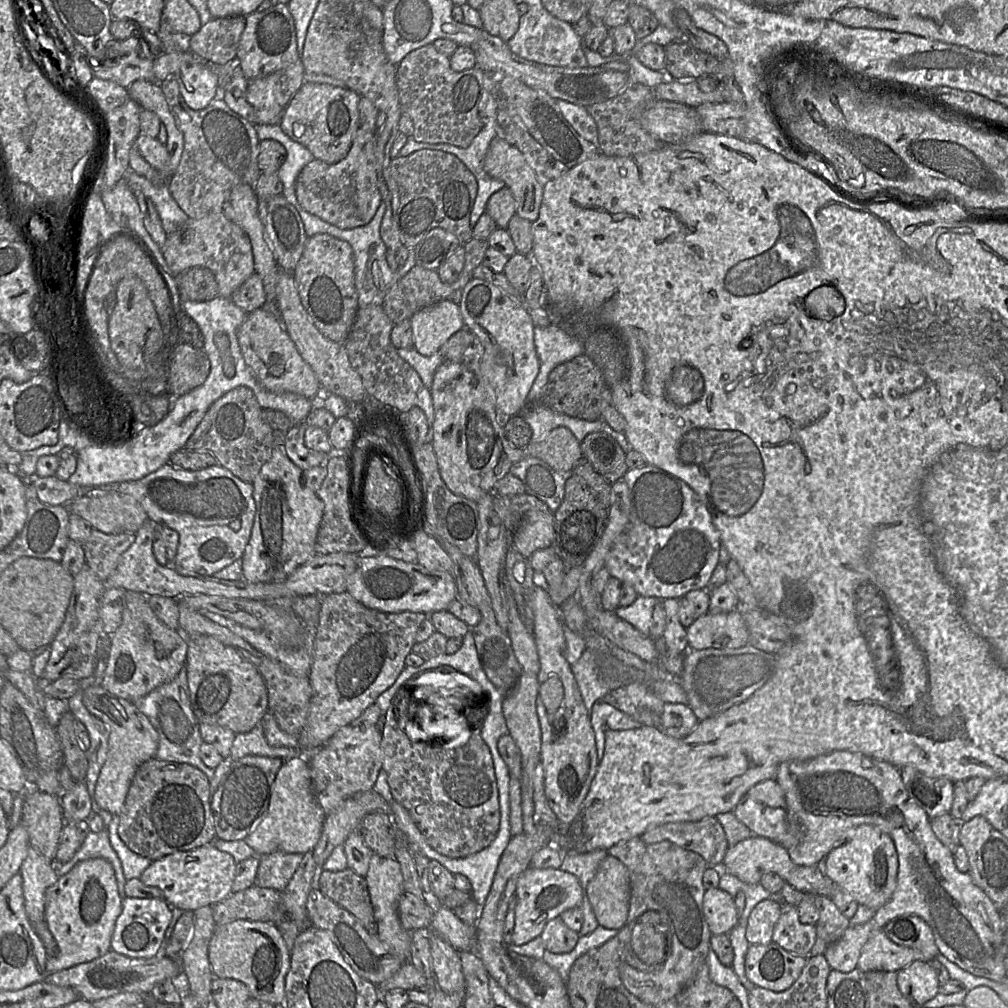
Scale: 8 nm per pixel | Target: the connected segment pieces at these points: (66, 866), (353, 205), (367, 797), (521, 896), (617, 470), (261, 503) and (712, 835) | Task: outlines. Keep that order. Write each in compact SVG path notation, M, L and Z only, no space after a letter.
M107 829L97 833L90 830L74 856L68 862L57 865L58 874L64 875L79 862L92 858L103 858L112 865L118 891L124 898L125 876L119 857L111 846Z
M360 125L346 157L337 163L314 158L300 171L295 192L303 209L340 229L368 224L382 202L378 187L377 131Z
M371 789L347 798L326 815L320 840L313 849L319 869L323 868L335 847L343 845L347 836L359 828L364 816L372 812L390 813L390 807L390 803Z
M528 867L519 877L516 887L517 904L512 944L522 945L541 935L546 924L565 910L580 906L582 888L579 879L561 868Z
M606 432L588 434L581 442L581 449L593 468L611 484L623 479L629 469L625 461L626 452Z
M284 445L274 447L271 458L262 466L252 484L256 513L251 536L242 557L243 578L250 583L280 582L316 554L316 538L324 503L316 492L304 486L303 470L288 458Z
M706 817L695 822L656 825L640 838L647 844L670 841L699 854L709 866L722 864L729 849L724 829L716 817Z

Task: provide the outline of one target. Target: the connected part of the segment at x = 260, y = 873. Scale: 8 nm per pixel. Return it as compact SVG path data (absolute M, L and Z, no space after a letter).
M275 851L259 856L254 886L272 888L282 892L292 879L303 855Z

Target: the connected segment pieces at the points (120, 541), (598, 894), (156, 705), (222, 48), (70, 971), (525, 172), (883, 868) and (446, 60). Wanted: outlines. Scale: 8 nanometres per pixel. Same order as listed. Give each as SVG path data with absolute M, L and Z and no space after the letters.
M92 528L83 545L86 565L105 582L116 569L121 555L135 539L136 533L106 534Z
M608 854L587 886L587 894L598 921L605 928L621 929L627 922L630 876L627 867Z
M184 666L172 681L155 688L133 703L148 717L158 732L159 745L155 758L163 761L191 764L205 773L211 781L215 776L215 769L206 766L200 758L200 746L204 741L200 735L200 723L190 702L186 667Z
M244 16L213 18L191 36L190 51L216 63L236 61Z
M114 950L71 968L51 972L45 981L58 986L71 987L79 999L94 1002L123 992L151 994L153 987L166 979L173 979L181 973L181 965L170 957L159 954L152 958L132 958Z
M498 136L494 137L484 160L484 170L490 177L503 181L511 189L516 201L516 215L532 223L538 218L544 185L539 183L534 170L518 148Z
M869 824L854 828L825 860L826 876L859 904L878 909L890 900L897 884L898 855L892 838L879 828Z
M431 43L411 51L400 61L400 63L397 65L396 85L398 88L398 95L402 113L406 113L411 118L414 126L412 137L416 141L424 143L447 143L461 148L466 148L472 143L473 139L481 131L483 122L479 116L479 106L484 94L484 77L483 70L478 66L461 72L454 71L451 67L450 57L443 53L440 53L435 48L434 44Z

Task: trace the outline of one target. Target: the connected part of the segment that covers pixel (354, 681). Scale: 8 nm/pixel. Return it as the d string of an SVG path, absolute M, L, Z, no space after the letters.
M346 591L322 597L309 675L312 697L306 724L298 737L300 750L319 749L340 728L350 725L367 707L376 702L381 693L394 684L406 667L405 658L411 653L418 628L426 618L428 615L421 612L388 613L368 608Z

